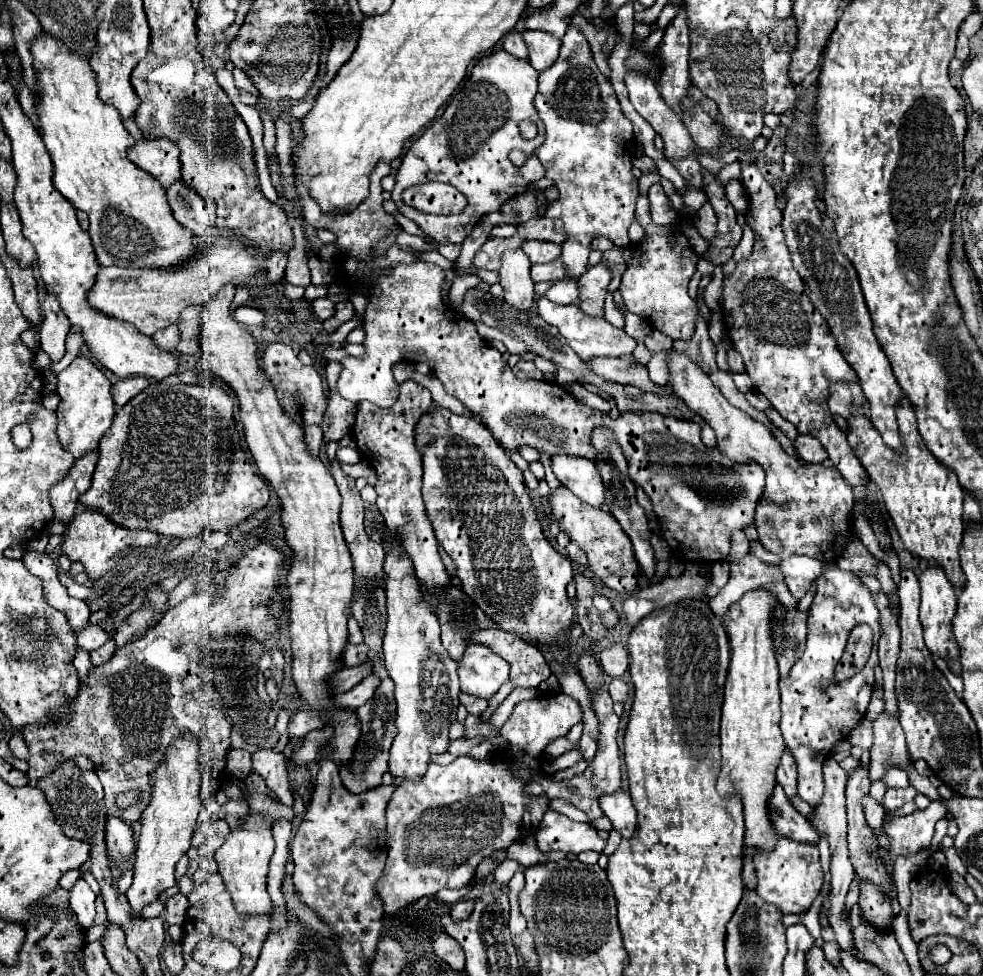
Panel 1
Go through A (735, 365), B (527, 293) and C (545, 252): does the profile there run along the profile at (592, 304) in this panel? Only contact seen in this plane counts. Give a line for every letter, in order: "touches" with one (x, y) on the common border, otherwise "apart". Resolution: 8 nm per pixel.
A: apart
B: apart
C: apart

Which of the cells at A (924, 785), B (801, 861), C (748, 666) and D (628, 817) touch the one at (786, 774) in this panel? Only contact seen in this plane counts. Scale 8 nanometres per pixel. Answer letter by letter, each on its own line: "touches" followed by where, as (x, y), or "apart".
A: apart
B: apart
C: touches (777, 767)
D: apart

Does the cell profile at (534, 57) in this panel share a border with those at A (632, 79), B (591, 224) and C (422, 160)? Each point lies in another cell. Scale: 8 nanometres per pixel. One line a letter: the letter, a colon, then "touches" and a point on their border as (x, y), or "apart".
A: apart
B: touches (556, 60)
C: touches (533, 66)

